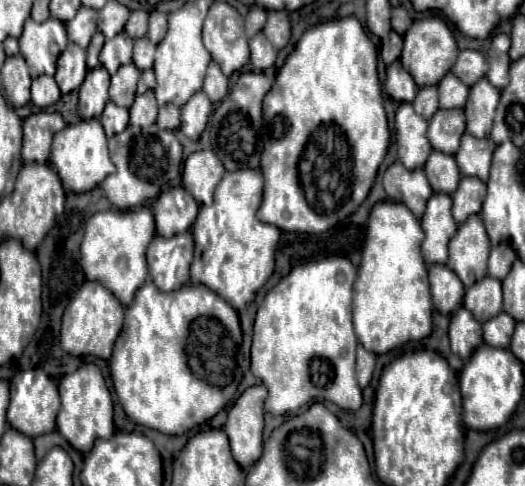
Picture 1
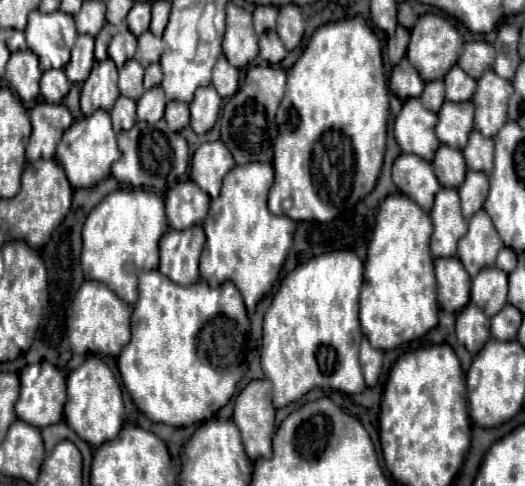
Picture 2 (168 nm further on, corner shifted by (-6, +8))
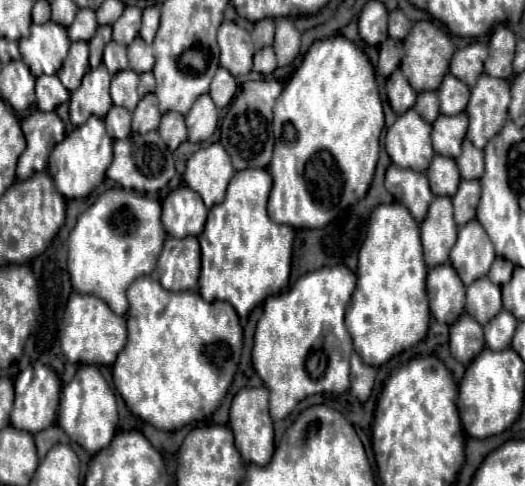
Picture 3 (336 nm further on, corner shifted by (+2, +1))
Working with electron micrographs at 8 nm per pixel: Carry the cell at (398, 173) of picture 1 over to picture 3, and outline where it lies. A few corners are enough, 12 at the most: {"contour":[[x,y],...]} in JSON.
{"contour":[[390,165],[384,185],[418,223],[434,201],[424,173]]}

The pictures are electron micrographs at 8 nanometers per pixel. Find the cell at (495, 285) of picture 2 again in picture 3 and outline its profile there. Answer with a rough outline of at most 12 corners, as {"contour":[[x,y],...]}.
{"contour":[[488,277],[466,289],[466,311],[488,323],[502,311],[500,285]]}

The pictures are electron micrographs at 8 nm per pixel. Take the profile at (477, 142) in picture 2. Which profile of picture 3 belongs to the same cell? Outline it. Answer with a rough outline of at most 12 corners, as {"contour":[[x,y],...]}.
{"contour":[[464,139],[456,159],[462,179],[480,179],[484,151]]}

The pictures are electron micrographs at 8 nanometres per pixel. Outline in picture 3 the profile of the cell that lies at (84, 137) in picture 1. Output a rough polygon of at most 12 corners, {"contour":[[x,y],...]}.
{"contour":[[90,117],[50,153],[48,173],[66,199],[104,181],[112,143]]}

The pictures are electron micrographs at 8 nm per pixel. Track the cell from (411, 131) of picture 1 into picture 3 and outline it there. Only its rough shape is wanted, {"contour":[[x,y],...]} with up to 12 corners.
{"contour":[[414,109],[386,131],[392,163],[424,173],[432,125]]}

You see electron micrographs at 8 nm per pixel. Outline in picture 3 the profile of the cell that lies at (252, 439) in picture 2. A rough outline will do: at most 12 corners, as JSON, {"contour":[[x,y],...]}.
{"contour":[[244,387],[230,407],[230,429],[246,463],[274,453],[268,389]]}

